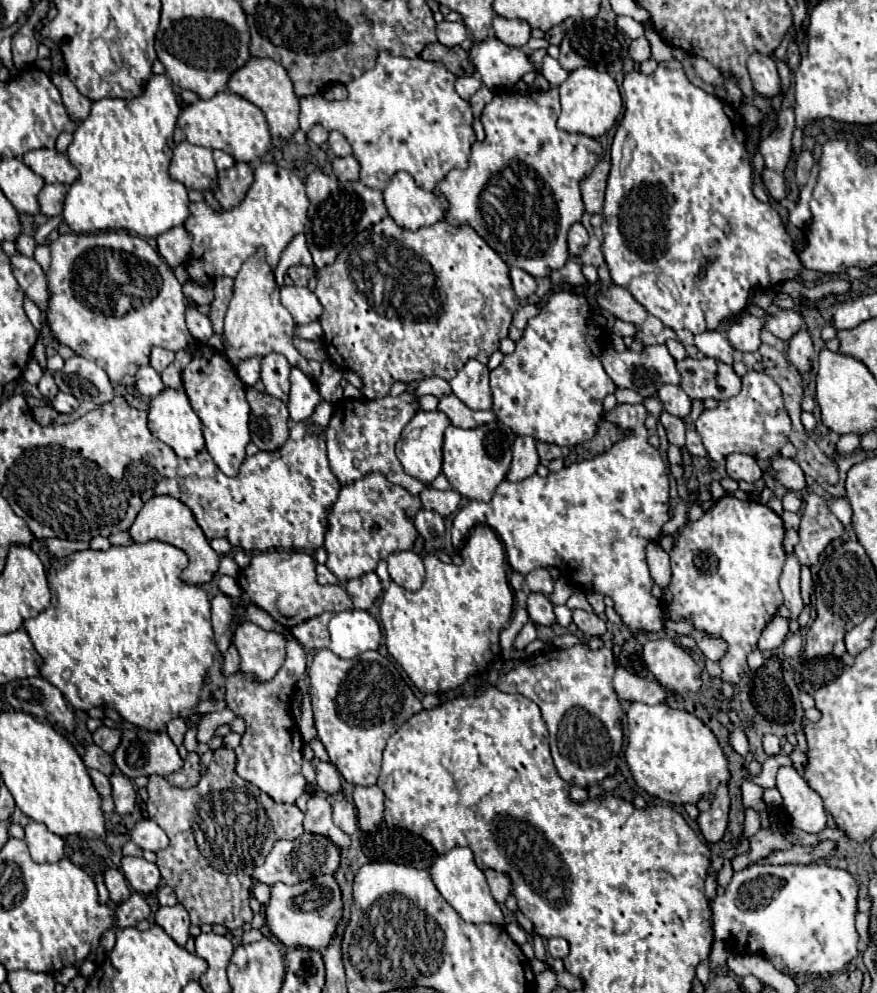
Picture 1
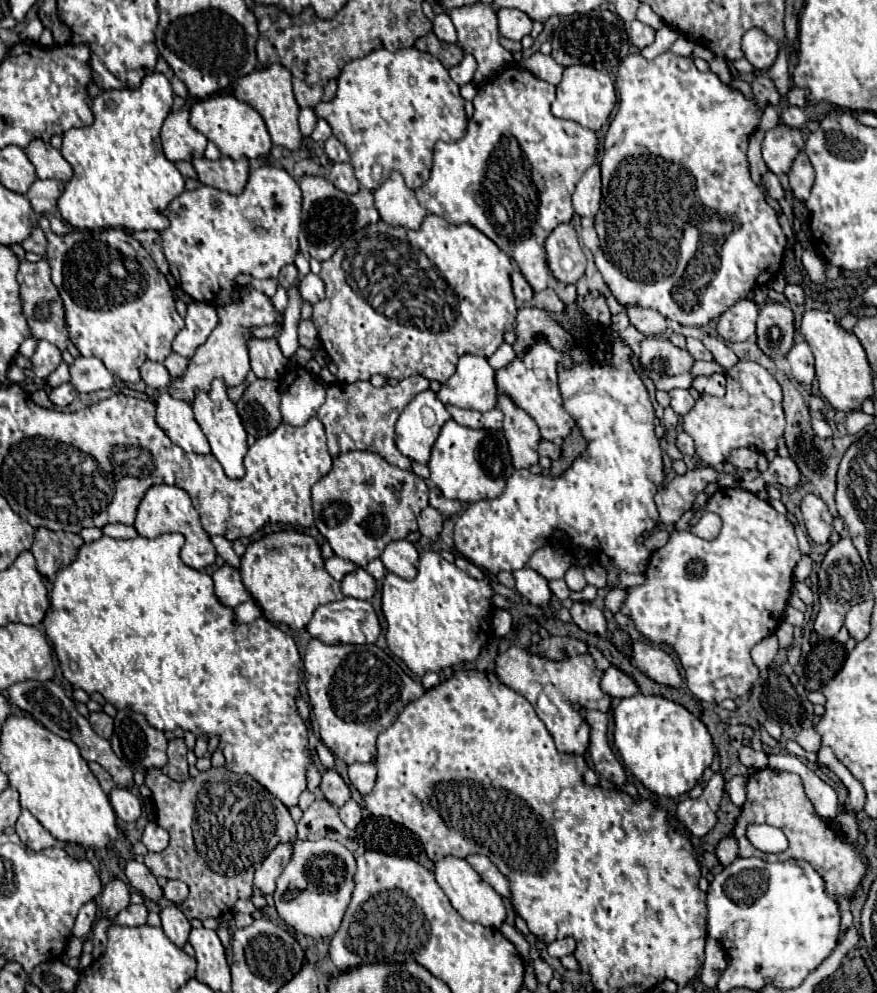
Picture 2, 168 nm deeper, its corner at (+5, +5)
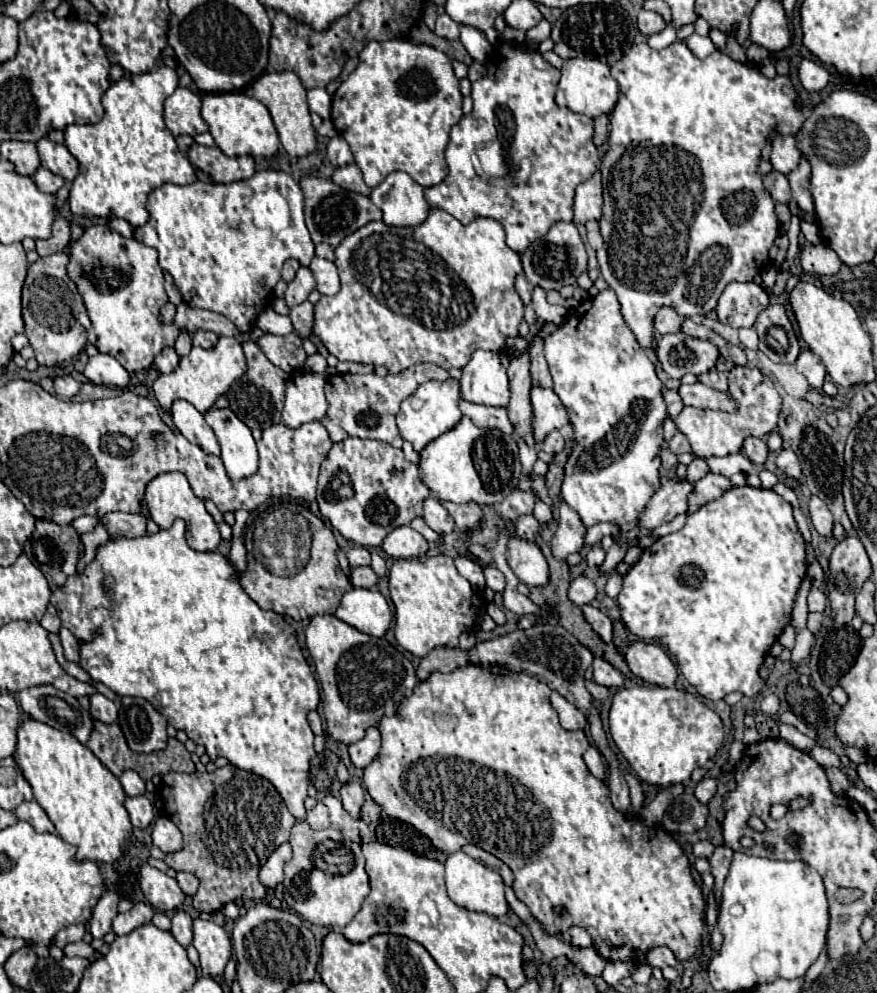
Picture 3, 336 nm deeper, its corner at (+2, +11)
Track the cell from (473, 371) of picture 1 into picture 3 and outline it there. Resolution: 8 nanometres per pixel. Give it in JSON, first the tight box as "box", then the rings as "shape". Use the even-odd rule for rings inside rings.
{"box":[462,350,512,406],"shape":[[[476,350],[472,360],[462,368],[462,398],[484,406],[508,406],[508,364],[512,354]]]}

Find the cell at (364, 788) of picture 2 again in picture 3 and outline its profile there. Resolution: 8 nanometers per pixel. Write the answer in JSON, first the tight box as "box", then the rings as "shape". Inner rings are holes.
{"box":[350,726,380,768],"shape":[[[376,726],[366,730],[366,736],[354,744],[350,744],[350,758],[354,762],[354,766],[358,768],[366,768],[380,750],[380,732]]]}

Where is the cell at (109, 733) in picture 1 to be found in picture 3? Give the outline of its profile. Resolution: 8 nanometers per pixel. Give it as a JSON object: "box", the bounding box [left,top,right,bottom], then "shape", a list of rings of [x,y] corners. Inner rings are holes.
{"box":[90,692,118,724],"shape":[[[94,692],[94,694],[90,694],[90,714],[92,714],[92,718],[96,718],[100,722],[114,724],[118,718],[118,706],[112,700],[108,700],[106,696],[102,696],[100,692]]]}

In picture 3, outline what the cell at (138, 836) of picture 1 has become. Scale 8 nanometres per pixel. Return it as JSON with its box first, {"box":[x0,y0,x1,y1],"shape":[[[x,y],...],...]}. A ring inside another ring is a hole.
{"box":[152,816,184,852],"shape":[[[162,816],[154,822],[152,840],[154,840],[154,846],[158,846],[162,852],[178,852],[184,846],[182,832],[166,816]]]}

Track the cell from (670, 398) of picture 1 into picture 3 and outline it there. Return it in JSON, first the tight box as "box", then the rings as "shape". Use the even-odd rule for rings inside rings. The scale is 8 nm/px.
{"box":[678,382,738,412],"shape":[[[696,382],[696,384],[682,384],[678,392],[680,392],[684,404],[688,404],[688,406],[722,410],[722,412],[738,410],[738,402],[728,392],[718,392],[718,390],[708,388],[704,384],[700,384],[700,382]]]}

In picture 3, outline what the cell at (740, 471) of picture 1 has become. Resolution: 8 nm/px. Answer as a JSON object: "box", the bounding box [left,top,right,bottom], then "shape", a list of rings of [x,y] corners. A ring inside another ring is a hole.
{"box":[744,438,768,466],"shape":[[[746,438],[744,442],[744,454],[756,464],[756,466],[762,466],[768,458],[768,446],[762,438]]]}

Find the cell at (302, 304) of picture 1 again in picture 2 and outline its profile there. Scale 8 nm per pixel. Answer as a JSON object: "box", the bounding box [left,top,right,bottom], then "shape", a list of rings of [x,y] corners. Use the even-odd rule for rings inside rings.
{"box":[297,272,325,306],"shape":[[[309,272],[305,278],[301,278],[297,290],[299,290],[299,294],[301,294],[301,300],[303,300],[303,302],[309,302],[311,306],[317,304],[319,300],[323,300],[323,296],[325,296],[323,282],[321,282],[321,278],[315,276],[313,272]]]}

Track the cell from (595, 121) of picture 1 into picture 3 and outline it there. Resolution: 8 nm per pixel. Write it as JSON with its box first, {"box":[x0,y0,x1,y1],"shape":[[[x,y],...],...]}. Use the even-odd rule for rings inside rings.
{"box":[556,58,620,118],"shape":[[[570,58],[562,66],[562,76],[560,76],[558,92],[556,92],[556,104],[564,106],[572,112],[596,118],[596,116],[612,112],[612,108],[618,100],[618,92],[620,92],[618,84],[610,76],[608,64],[604,64],[600,60],[590,60],[590,58]]]}

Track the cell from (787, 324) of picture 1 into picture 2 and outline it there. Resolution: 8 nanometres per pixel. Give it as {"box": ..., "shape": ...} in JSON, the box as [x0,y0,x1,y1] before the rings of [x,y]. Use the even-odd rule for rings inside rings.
{"box":[757,302,795,358],"shape":[[[767,302],[763,308],[759,308],[759,320],[757,320],[757,336],[759,336],[759,348],[765,354],[771,354],[771,358],[785,354],[793,346],[793,320],[795,314],[789,306],[777,304],[777,302]],[[771,326],[777,326],[781,330],[781,338],[771,344],[769,340],[769,330]]]}

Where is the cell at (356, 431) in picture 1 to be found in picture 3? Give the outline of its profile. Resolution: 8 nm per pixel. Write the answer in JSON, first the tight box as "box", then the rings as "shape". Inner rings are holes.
{"box":[320,364,450,448],"shape":[[[416,364],[416,366],[410,366],[408,370],[402,370],[400,374],[386,374],[384,378],[380,378],[376,374],[328,376],[326,378],[328,410],[320,422],[328,430],[332,442],[342,442],[348,436],[358,436],[358,438],[382,440],[394,448],[402,448],[402,436],[396,426],[398,408],[400,408],[402,400],[406,400],[422,382],[426,382],[430,378],[448,380],[450,374],[436,364]]]}

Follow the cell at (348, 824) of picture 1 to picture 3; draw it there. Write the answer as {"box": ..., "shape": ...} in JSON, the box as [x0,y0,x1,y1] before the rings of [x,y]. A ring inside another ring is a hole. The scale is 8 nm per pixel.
{"box":[362,802,382,825],"shape":[[[366,802],[362,808],[362,820],[368,825],[377,825],[381,820],[382,808],[376,802]]]}

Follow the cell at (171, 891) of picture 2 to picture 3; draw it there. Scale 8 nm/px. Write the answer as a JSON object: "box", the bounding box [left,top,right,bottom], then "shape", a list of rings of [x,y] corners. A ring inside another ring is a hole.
{"box":[176,872,198,896],"shape":[[[178,872],[176,880],[178,880],[178,884],[180,884],[180,888],[182,888],[184,894],[188,894],[188,896],[196,894],[196,890],[198,890],[198,878],[194,874],[190,874],[190,872]]]}

